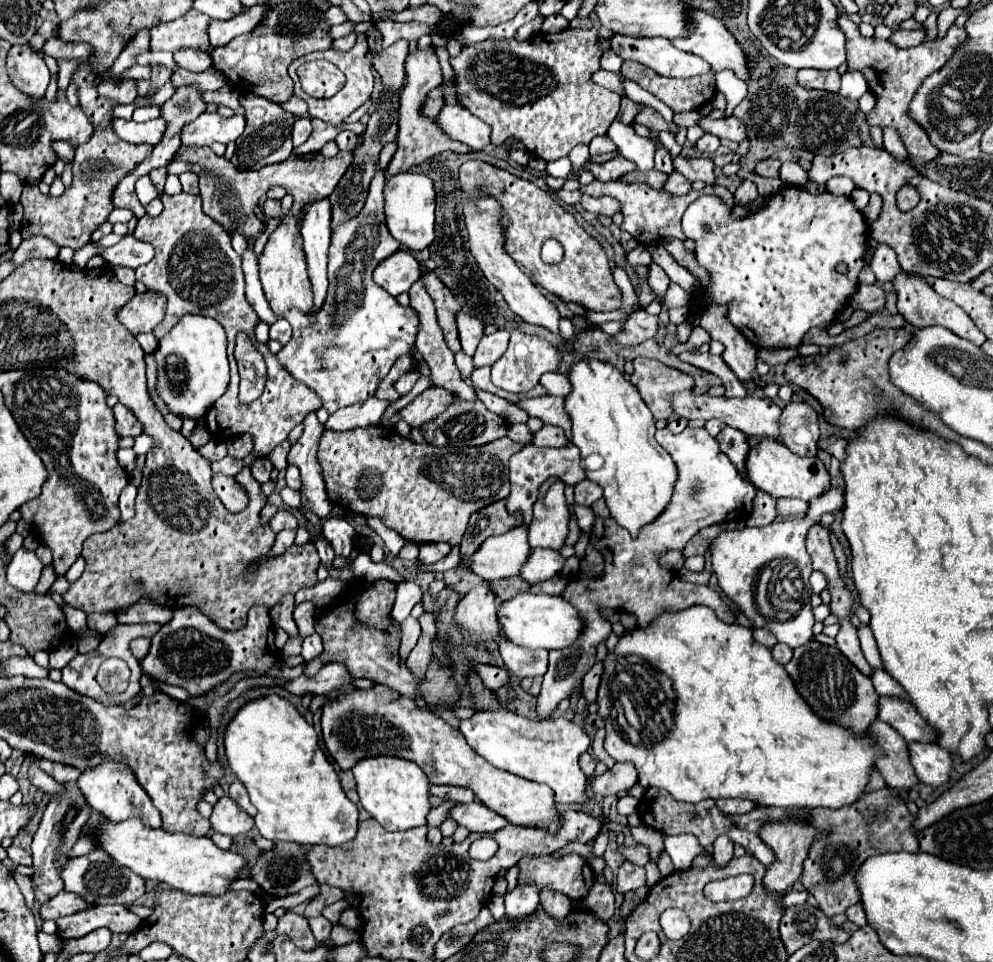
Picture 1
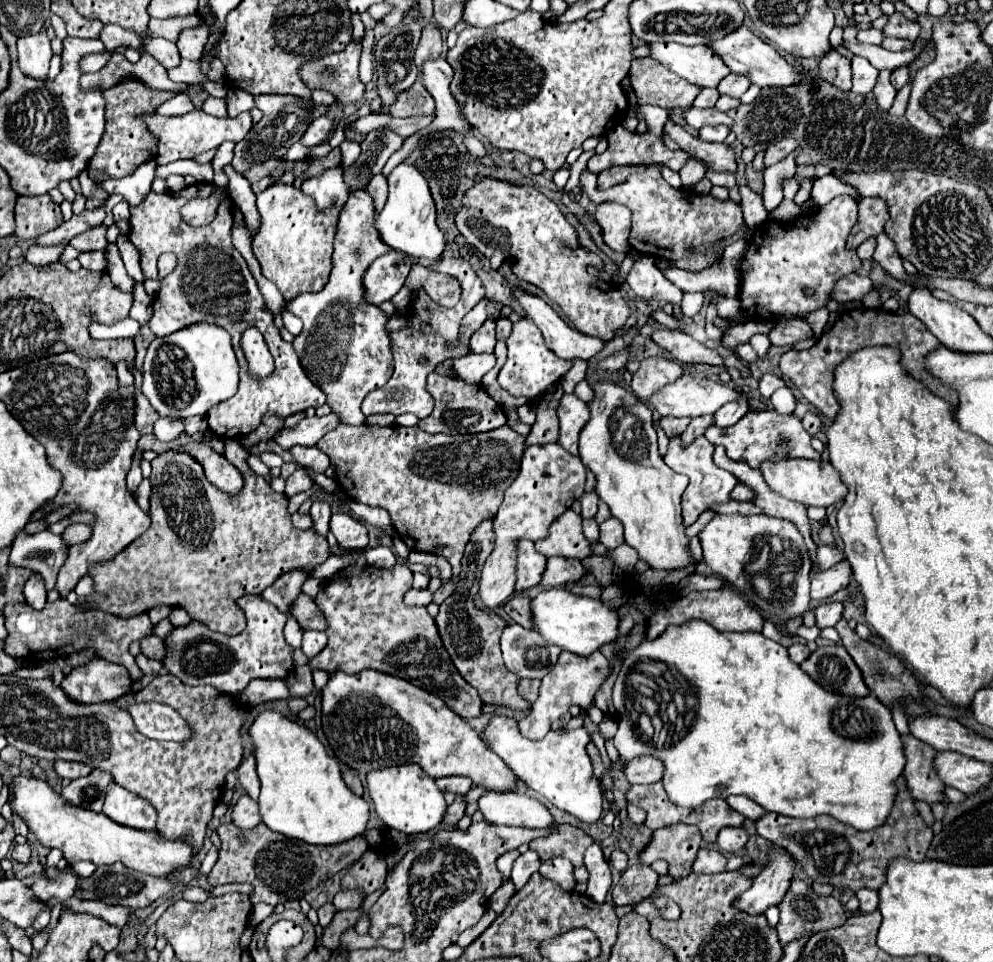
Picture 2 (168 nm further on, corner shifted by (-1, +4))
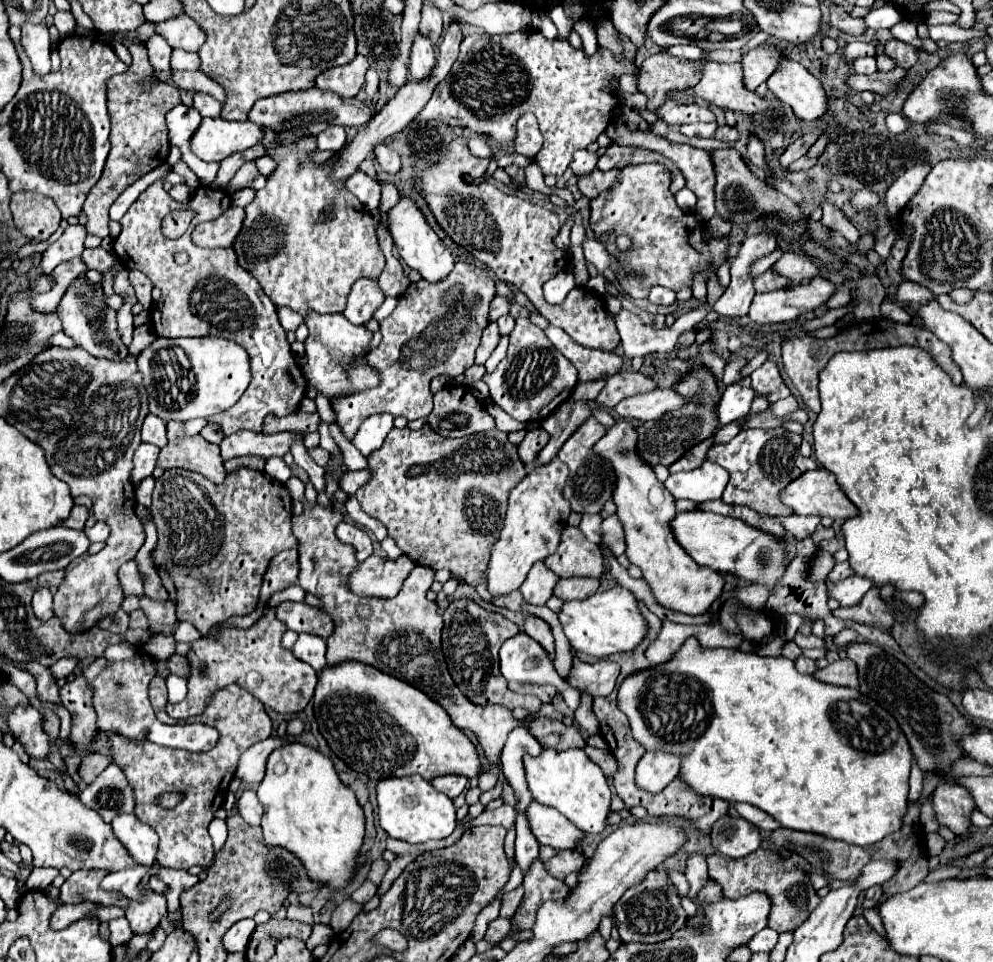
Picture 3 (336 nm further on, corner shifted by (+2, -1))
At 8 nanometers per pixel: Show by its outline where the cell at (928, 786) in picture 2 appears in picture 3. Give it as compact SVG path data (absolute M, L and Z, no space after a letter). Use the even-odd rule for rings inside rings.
M939 785L933 793L933 807L941 825L951 829L955 835L963 835L971 825L975 801L961 785Z

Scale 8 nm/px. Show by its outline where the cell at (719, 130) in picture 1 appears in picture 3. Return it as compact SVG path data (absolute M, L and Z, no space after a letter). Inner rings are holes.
M665 101L655 115L669 123L669 125L685 125L685 123L699 123L699 121L715 121L715 115L707 107L699 107L697 103L677 103Z

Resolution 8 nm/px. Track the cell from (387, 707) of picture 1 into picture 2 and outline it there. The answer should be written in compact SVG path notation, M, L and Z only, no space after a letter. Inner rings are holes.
M378 670L358 672L358 676L346 676L344 672L330 674L328 684L322 688L322 728L330 748L334 750L334 756L360 774L366 774L376 768L414 762L420 764L424 772L432 778L460 774L470 778L476 786L482 786L490 792L518 790L518 776L512 772L512 768L508 768L500 756L488 752L476 730L472 730L458 714L446 708L442 700L418 686L412 686L406 680L398 680Z

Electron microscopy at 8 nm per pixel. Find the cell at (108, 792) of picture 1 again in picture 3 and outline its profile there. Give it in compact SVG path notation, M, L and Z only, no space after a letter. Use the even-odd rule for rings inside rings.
M119 815L113 819L111 825L117 839L125 845L125 849L129 851L137 865L151 867L155 863L159 837L149 825L141 823L133 815Z

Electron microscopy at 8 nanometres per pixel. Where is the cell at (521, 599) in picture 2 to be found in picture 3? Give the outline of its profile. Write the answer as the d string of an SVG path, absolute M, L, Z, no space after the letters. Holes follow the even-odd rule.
M527 617L525 621L525 633L529 637L533 637L549 655L549 659L555 657L555 641L553 641L553 633L549 629L549 625L537 617Z

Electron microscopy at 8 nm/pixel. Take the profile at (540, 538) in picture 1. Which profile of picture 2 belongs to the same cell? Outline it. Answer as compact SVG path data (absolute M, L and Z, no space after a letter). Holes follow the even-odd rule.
M572 508L560 514L554 524L550 524L548 536L536 542L536 548L544 556L564 556L564 558L586 558L590 556L590 542L582 534L582 518Z

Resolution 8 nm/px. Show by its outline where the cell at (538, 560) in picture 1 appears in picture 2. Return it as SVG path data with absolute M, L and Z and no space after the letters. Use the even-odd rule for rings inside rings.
M552 556L546 560L546 570L542 574L540 586L546 590L554 586L564 586L568 582L578 582L584 572L584 566L576 558Z

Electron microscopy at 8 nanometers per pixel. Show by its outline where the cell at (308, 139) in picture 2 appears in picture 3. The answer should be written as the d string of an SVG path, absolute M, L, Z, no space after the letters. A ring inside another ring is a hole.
M333 125L331 129L325 129L323 133L317 135L317 143L319 143L321 151L335 151L337 153L343 149L345 141L347 141L347 135L341 125Z

